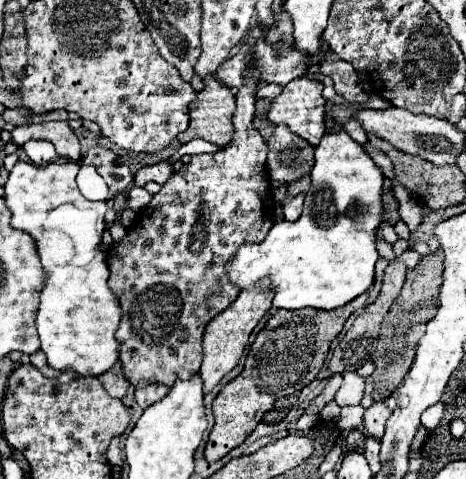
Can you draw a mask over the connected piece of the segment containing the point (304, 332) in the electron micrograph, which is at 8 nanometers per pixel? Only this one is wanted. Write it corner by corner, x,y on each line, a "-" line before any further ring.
363,292
359,298
351,300
349,304
337,310
313,310
313,308
303,308
295,312
279,310
269,318
265,328
257,334
257,338
249,346
243,372
237,378
229,380
213,400
215,426
205,446
207,462
217,462
229,450
237,448
261,422
263,414
273,408
277,398
291,396
295,390
301,390
319,374
329,344
337,338
345,320
355,310
365,306
367,296
369,292

